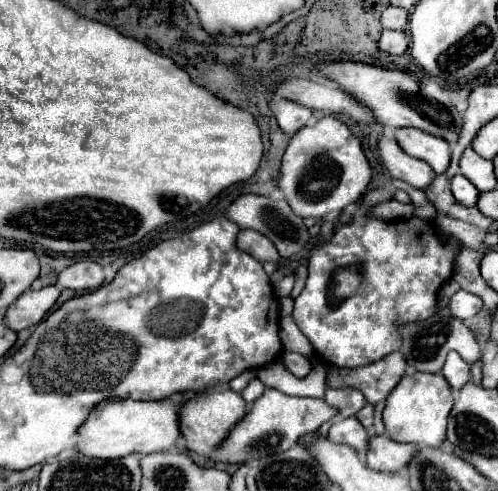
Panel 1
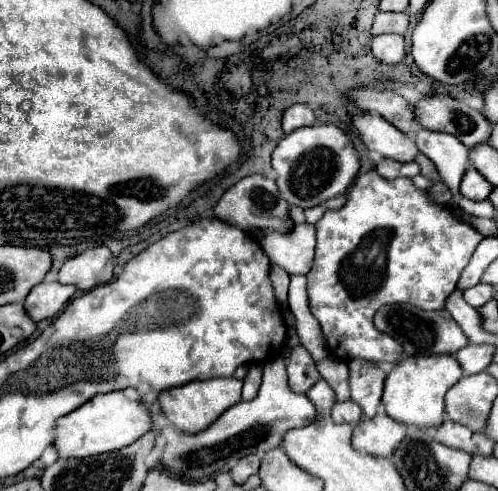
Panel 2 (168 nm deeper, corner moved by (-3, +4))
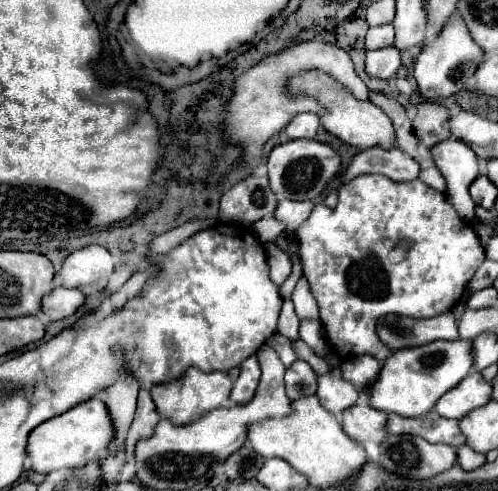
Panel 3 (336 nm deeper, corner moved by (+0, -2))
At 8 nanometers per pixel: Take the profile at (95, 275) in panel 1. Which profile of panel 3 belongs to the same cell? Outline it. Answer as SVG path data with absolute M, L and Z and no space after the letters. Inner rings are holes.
M89 245L73 251L61 267L65 287L81 289L85 295L105 289L113 273L113 257L101 245Z

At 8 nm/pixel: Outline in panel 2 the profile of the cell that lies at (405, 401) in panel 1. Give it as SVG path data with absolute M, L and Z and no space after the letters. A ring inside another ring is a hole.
M452 355L408 357L396 363L386 381L382 405L384 411L404 425L416 425L418 429L438 429L444 421L444 395L462 377L462 369Z

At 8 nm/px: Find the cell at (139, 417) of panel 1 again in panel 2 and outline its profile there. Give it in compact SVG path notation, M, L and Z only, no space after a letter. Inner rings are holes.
M112 391L96 395L86 401L76 411L68 413L56 423L56 441L54 447L60 457L92 457L100 453L110 453L116 449L128 447L138 437L152 431L152 413L150 407L142 401L130 401L122 391Z

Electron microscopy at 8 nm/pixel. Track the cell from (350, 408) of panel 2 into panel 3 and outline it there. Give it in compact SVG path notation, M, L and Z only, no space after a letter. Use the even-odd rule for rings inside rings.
M335 371L319 375L317 383L317 397L321 405L333 415L341 415L345 409L353 407L359 401L359 391Z

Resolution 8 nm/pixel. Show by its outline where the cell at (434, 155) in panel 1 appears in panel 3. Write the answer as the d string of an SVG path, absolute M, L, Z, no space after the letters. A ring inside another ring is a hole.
M447 139L443 143L437 143L437 147L431 149L435 165L447 179L447 199L455 207L461 219L467 223L473 223L475 219L475 203L469 195L469 185L479 175L479 161L471 147L461 143L459 139Z

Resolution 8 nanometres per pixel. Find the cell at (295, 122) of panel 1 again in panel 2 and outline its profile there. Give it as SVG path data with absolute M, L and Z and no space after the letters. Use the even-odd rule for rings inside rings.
M296 103L296 105L292 105L292 107L288 107L288 109L284 111L284 115L282 115L282 129L284 129L284 133L288 135L288 133L292 133L292 131L298 129L298 127L312 125L314 121L316 121L314 111L312 111L308 105Z

